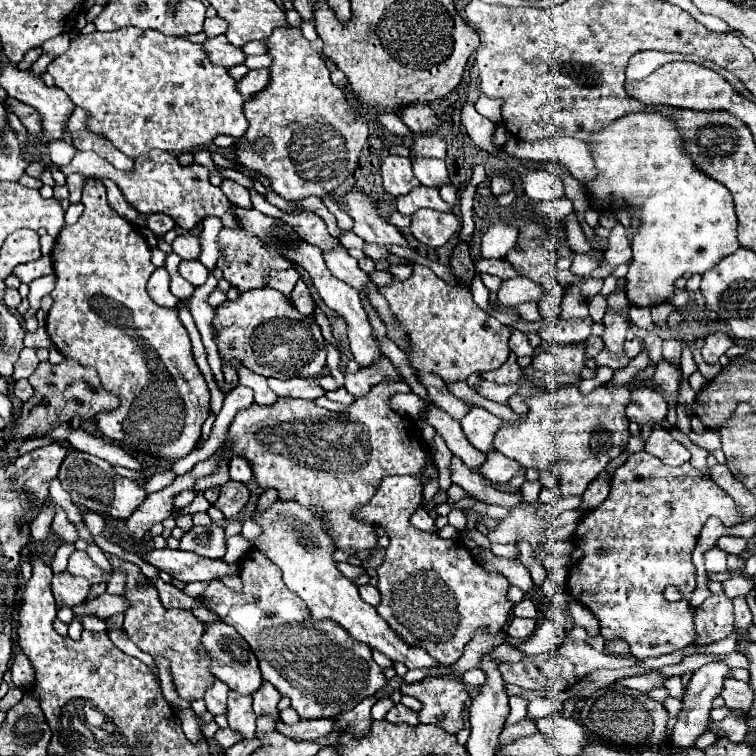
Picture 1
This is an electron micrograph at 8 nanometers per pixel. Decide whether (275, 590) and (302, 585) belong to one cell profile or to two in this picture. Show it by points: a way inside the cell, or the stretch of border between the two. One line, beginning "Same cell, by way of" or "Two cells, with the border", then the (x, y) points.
Two cells, with the border (262, 553), (282, 569), (285, 585), (294, 594), (297, 594), (301, 601), (305, 602), (309, 615), (314, 620), (320, 621)

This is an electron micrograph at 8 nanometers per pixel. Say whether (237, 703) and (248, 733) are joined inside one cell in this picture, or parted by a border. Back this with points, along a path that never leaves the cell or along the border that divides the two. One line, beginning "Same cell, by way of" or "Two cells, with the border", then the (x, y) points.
Same cell, by way of (242, 718)

